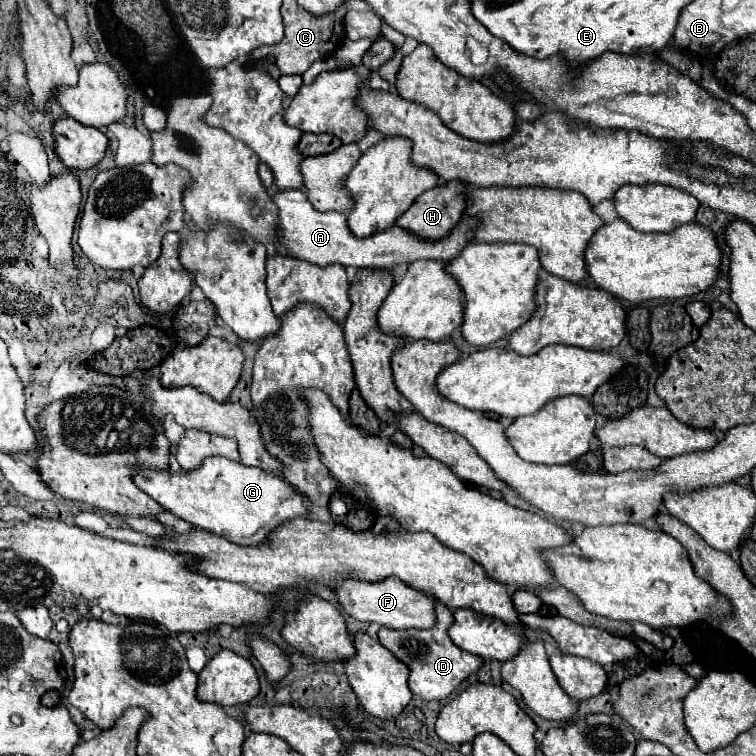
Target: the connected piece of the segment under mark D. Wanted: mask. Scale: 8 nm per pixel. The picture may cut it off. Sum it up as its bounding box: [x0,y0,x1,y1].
[379,604,483,700]

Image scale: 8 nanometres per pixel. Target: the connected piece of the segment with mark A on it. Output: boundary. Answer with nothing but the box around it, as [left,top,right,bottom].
[273,190,479,268]

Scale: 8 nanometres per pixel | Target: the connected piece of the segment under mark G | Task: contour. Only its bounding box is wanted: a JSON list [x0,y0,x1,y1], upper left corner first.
[135,456,311,546]

